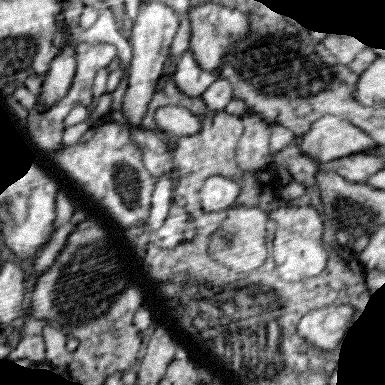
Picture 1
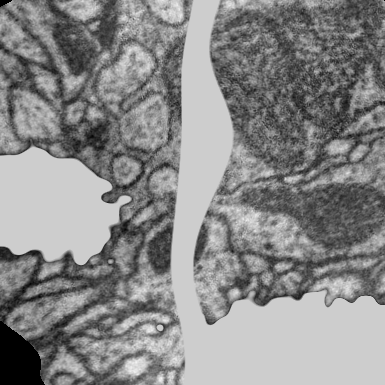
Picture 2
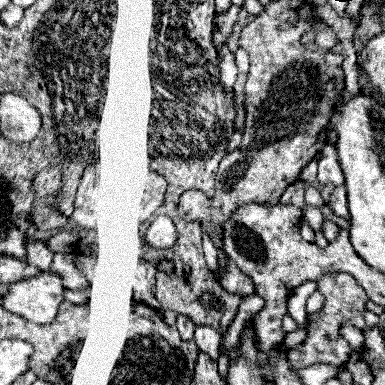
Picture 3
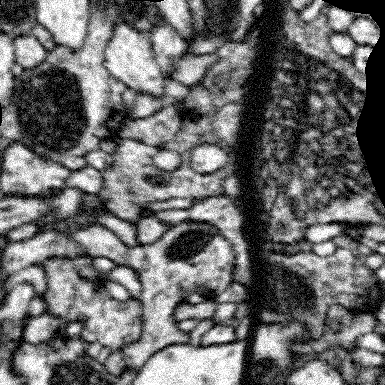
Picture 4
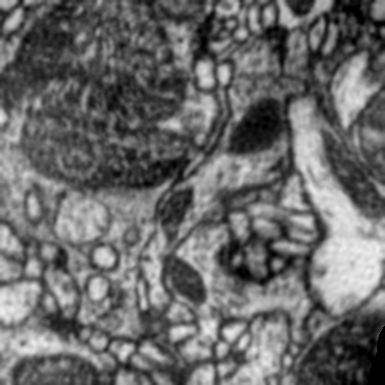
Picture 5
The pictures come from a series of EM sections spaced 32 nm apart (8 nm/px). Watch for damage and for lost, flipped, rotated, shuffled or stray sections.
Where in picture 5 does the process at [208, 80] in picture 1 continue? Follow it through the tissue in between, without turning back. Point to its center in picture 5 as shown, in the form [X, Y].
[123, 350]

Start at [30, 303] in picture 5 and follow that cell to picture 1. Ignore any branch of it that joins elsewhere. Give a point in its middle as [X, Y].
[330, 138]

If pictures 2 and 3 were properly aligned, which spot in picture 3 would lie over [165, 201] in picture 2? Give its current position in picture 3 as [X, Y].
[208, 214]

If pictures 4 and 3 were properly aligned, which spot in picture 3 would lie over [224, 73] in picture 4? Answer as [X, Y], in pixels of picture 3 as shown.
[41, 220]

